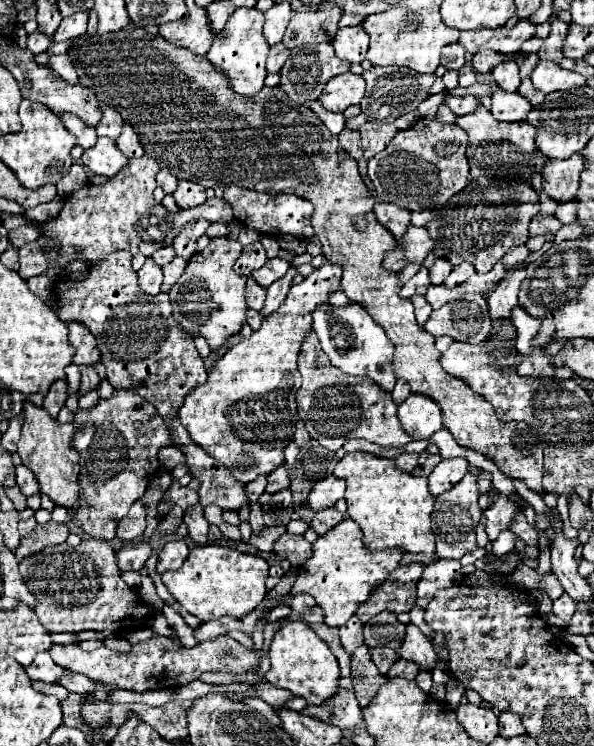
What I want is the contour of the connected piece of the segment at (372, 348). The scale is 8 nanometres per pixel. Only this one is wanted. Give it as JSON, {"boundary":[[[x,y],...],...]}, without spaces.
{"boundary":[[[326,304],[324,308],[316,308],[312,312],[314,332],[320,338],[322,350],[328,354],[330,362],[346,374],[362,376],[378,384],[384,392],[392,392],[396,384],[396,376],[392,372],[392,342],[384,334],[384,330],[370,318],[370,314],[360,304],[348,304],[344,308],[336,308]]]}

